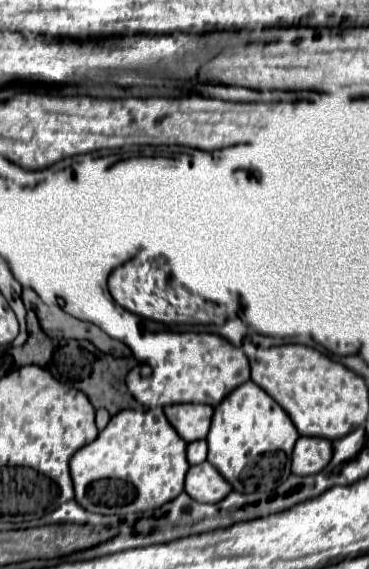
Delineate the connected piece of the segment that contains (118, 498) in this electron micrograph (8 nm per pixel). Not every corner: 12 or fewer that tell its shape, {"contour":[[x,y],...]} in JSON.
{"contour":[[162,408],[122,410],[70,460],[94,514],[184,492],[186,442]]}

